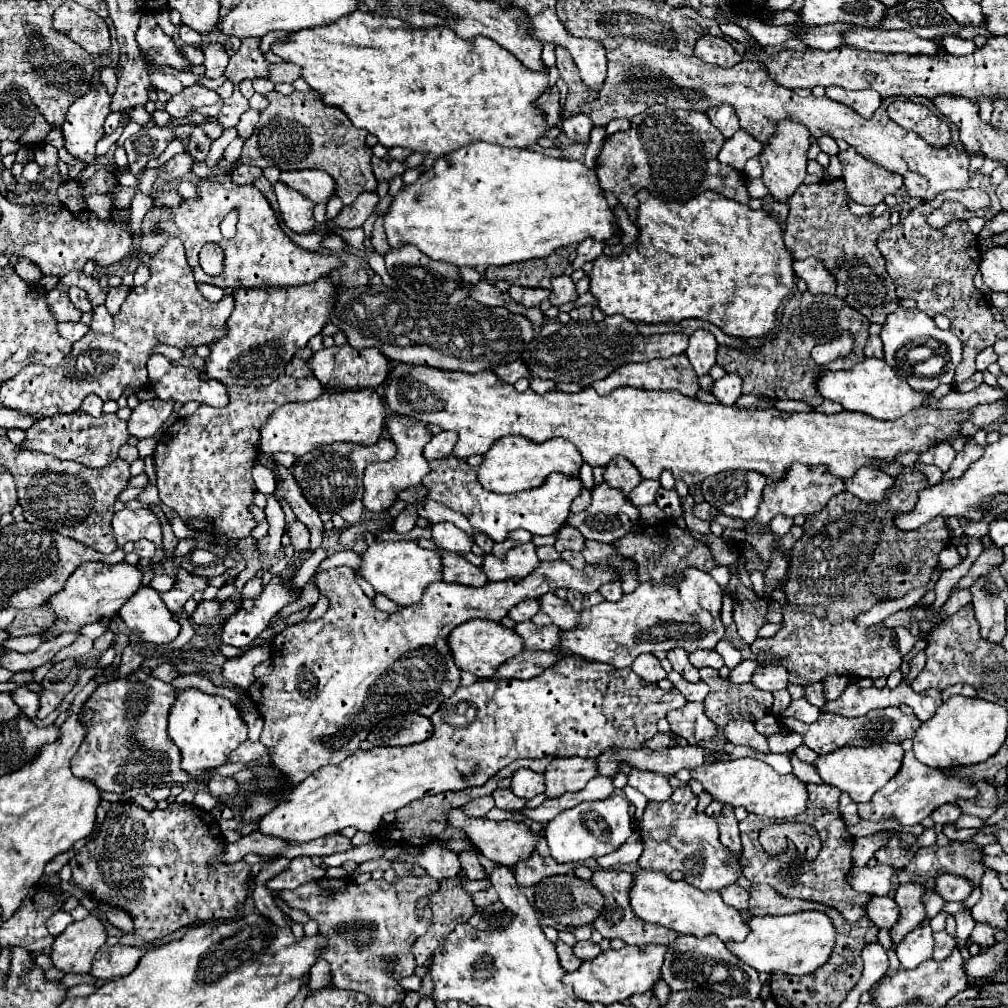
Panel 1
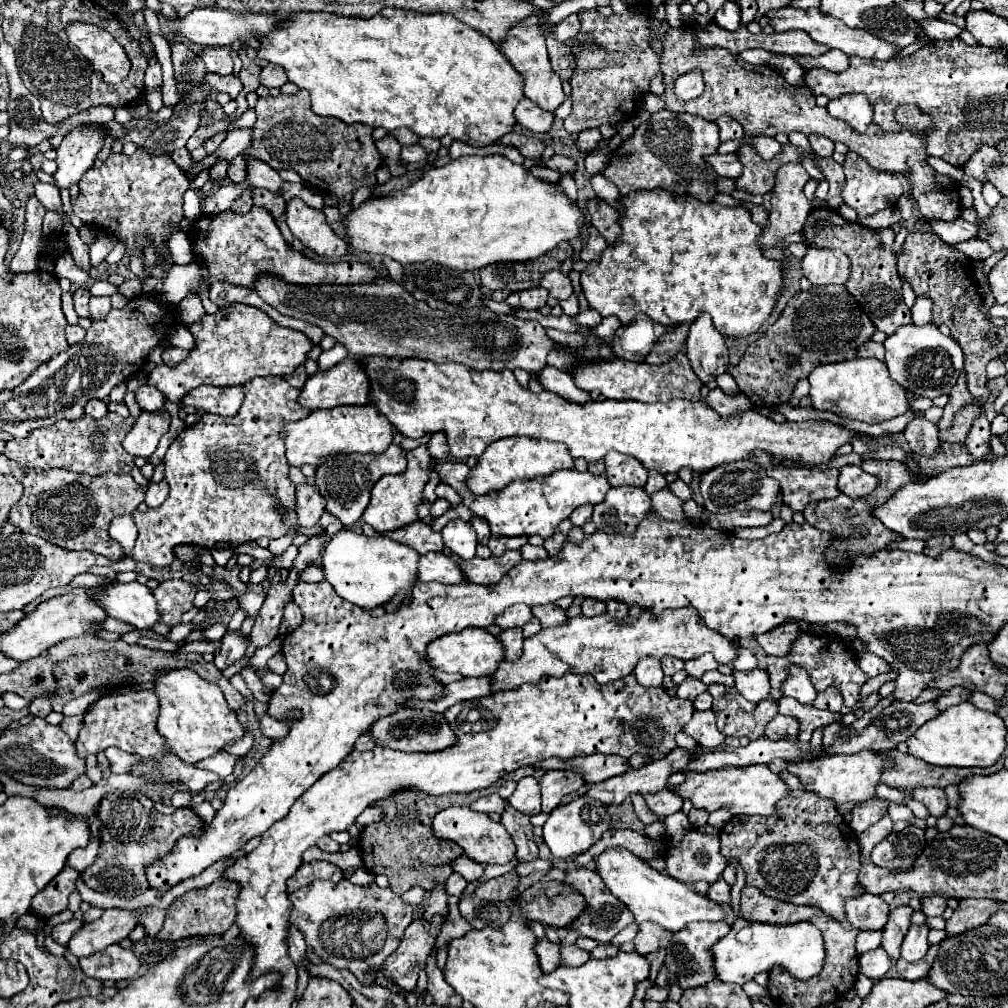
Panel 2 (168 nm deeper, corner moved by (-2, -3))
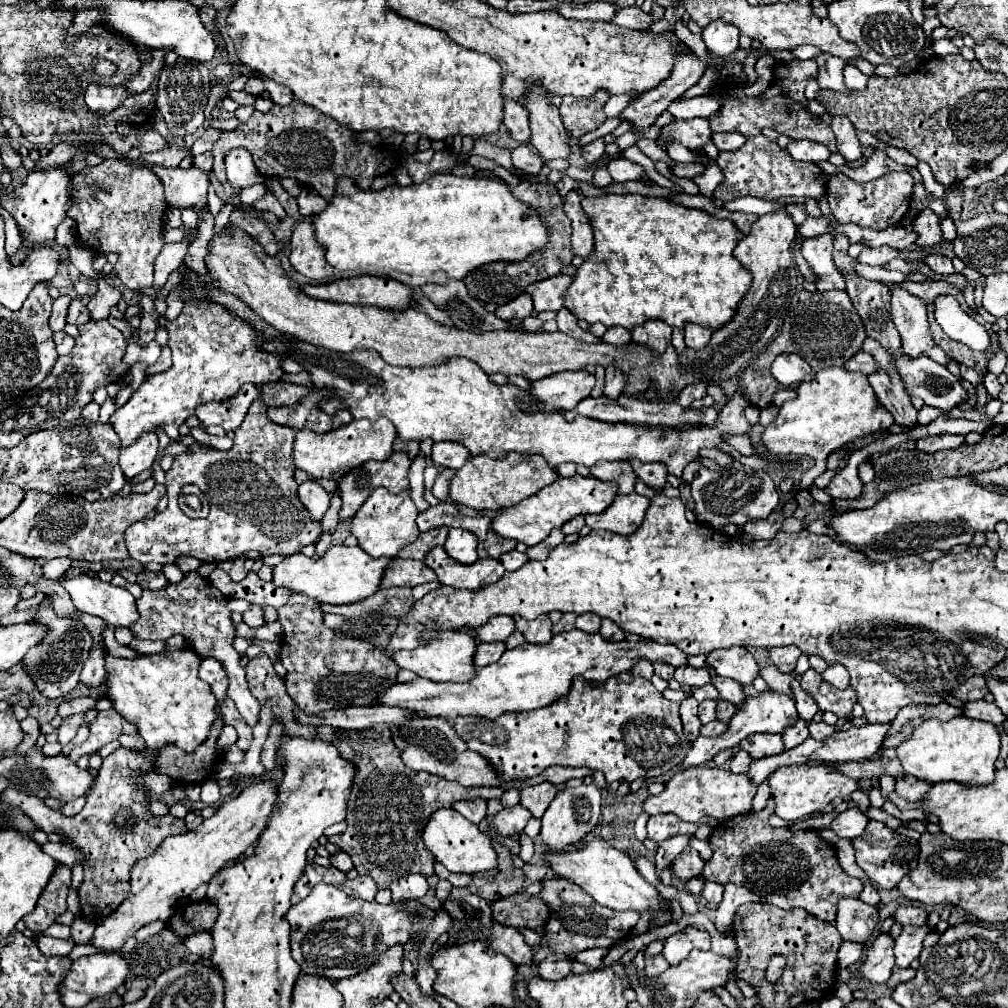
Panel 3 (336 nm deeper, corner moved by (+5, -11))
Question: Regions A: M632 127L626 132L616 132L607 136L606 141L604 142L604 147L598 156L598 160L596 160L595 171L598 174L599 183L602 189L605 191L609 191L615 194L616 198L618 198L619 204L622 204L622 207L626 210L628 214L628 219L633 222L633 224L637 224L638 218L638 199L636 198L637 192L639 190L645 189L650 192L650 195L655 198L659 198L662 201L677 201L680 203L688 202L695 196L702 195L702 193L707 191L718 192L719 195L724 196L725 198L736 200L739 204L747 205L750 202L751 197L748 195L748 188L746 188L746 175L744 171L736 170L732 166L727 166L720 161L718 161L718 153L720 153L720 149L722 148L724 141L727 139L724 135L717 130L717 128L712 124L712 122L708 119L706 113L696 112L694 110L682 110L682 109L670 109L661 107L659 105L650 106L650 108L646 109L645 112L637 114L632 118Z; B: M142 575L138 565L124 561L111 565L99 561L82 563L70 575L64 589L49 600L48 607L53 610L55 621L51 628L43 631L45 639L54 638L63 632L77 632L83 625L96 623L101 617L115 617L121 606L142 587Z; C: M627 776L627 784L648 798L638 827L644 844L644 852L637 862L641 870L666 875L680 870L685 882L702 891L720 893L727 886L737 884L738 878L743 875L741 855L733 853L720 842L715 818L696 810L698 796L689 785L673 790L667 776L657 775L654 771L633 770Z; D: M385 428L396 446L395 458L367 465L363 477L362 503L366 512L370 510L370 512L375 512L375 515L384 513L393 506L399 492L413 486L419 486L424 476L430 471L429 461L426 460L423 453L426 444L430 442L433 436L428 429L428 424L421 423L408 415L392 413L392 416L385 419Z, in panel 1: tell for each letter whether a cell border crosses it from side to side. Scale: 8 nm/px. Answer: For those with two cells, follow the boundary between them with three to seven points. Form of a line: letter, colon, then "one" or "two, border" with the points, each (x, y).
A: one
B: one
C: two, border (673, 790), (671, 795), (661, 802), (657, 800), (648, 801)
D: one

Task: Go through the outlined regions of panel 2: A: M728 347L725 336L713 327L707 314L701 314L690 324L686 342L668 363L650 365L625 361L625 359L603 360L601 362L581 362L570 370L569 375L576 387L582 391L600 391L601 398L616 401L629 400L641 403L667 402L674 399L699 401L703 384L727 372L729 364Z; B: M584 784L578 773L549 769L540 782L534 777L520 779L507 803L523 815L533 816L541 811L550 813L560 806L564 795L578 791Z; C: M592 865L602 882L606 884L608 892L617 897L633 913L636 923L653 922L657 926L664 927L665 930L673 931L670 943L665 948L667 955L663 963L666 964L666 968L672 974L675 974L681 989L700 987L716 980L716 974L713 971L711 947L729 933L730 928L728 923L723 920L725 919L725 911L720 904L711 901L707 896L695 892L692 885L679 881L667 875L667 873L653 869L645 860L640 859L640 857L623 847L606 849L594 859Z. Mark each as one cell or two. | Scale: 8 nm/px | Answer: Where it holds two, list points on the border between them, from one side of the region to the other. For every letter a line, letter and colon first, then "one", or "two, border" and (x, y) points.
A: two, border (684, 344), (691, 370), (702, 384)
B: two, border (539, 782), (540, 796), (541, 810)
C: two, border (722, 920), (692, 921), (673, 932)

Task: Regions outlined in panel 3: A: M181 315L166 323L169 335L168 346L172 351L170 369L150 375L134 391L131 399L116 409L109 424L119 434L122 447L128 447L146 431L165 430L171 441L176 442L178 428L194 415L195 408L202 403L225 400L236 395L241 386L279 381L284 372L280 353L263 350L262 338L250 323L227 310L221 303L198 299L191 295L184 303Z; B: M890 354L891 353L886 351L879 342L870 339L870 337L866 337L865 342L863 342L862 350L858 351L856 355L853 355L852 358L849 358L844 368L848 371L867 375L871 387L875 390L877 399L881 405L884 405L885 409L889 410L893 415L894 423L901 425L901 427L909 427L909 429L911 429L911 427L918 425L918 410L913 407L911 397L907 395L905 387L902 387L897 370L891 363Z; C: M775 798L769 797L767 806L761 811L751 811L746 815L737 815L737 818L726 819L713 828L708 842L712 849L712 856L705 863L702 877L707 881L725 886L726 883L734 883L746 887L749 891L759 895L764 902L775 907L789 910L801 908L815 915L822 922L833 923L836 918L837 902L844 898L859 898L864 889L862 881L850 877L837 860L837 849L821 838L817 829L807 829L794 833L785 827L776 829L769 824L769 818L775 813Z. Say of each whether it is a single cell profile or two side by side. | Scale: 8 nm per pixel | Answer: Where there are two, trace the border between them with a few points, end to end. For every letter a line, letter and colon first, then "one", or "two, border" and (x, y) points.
A: one
B: two, border (862, 350), (864, 349), (868, 352), (879, 363), (878, 368), (867, 375)
C: one

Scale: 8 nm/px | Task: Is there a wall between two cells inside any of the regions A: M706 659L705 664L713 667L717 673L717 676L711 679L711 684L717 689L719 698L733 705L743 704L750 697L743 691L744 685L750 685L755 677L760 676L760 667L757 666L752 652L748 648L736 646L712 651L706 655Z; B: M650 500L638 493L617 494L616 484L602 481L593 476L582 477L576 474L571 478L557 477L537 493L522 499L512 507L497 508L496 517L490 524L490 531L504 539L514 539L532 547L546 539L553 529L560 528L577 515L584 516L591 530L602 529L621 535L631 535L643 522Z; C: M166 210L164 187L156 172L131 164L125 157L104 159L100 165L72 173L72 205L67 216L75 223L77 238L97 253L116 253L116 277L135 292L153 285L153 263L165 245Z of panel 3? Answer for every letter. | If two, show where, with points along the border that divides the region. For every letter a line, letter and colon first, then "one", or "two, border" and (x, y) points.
A: two, border (717, 675), (735, 678), (743, 685)
B: two, border (618, 494), (600, 512), (588, 513), (584, 516)
C: one

